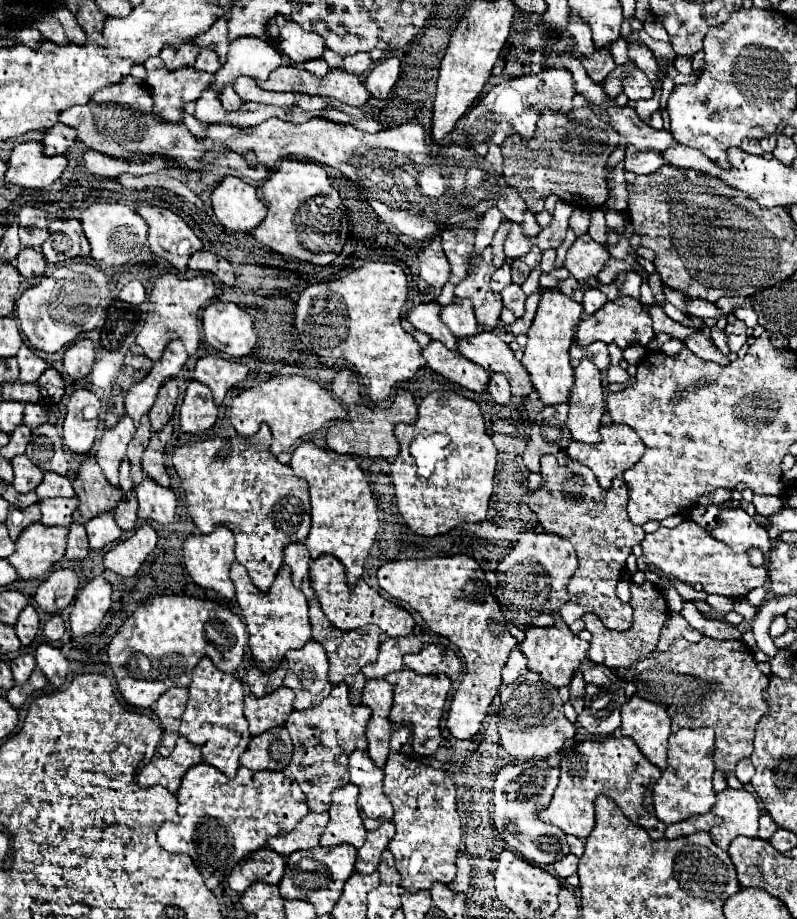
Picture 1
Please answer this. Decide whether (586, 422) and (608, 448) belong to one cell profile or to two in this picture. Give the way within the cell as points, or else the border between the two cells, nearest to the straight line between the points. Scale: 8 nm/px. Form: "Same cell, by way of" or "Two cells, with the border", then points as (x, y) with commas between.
Two cells, with the border (573, 440), (580, 441), (581, 443), (588, 443), (589, 445), (596, 445), (597, 443), (600, 443), (601, 440), (600, 428), (602, 426)

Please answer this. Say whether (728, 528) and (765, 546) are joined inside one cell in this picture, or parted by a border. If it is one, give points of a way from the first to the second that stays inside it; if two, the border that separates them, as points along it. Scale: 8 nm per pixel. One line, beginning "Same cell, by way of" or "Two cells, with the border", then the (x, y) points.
Same cell, by way of (747, 534)

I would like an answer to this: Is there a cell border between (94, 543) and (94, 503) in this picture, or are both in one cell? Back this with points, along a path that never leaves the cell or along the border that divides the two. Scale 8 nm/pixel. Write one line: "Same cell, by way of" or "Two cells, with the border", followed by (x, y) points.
Two cells, with the border (84, 524), (87, 523), (87, 521), (90, 521), (93, 517), (99, 516), (101, 513), (107, 511), (113, 512)

